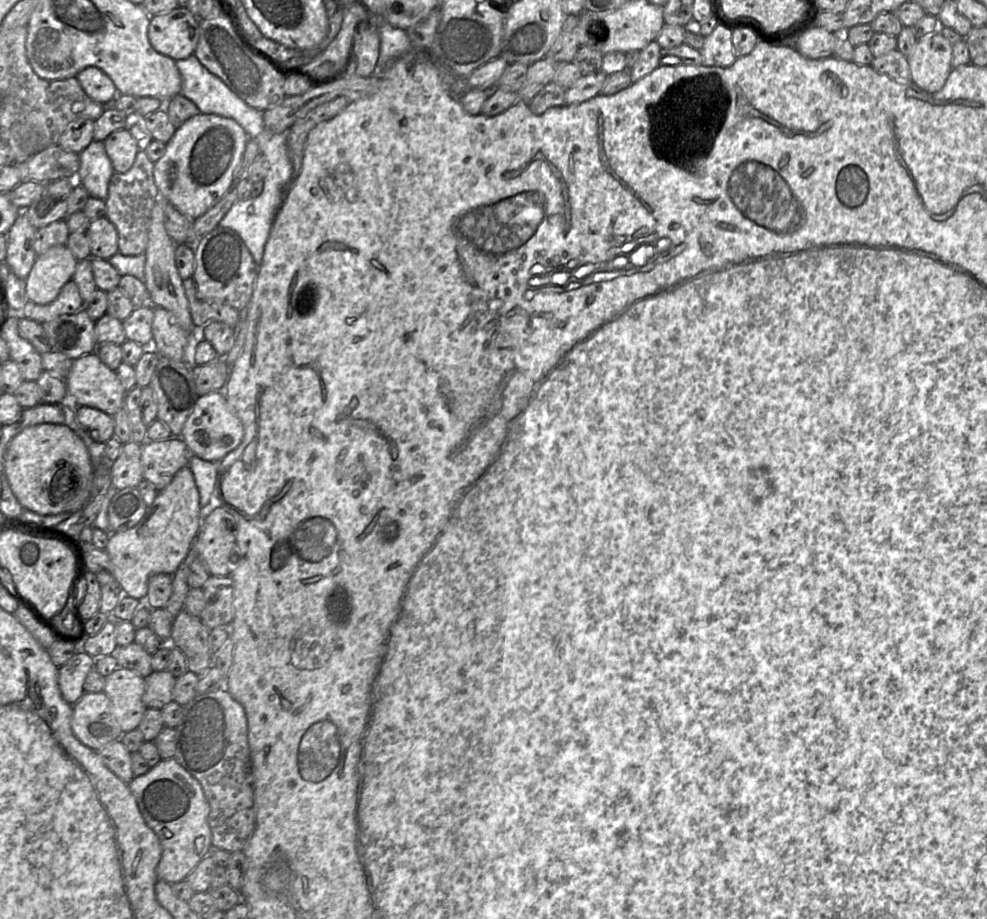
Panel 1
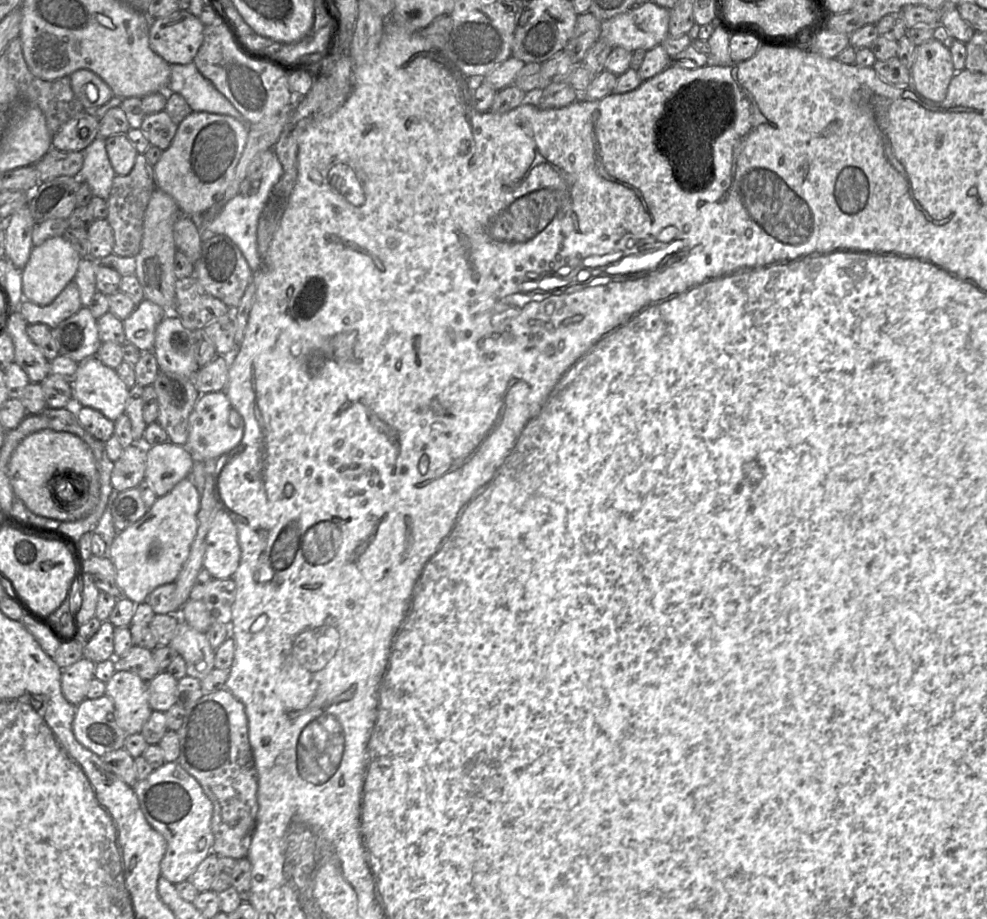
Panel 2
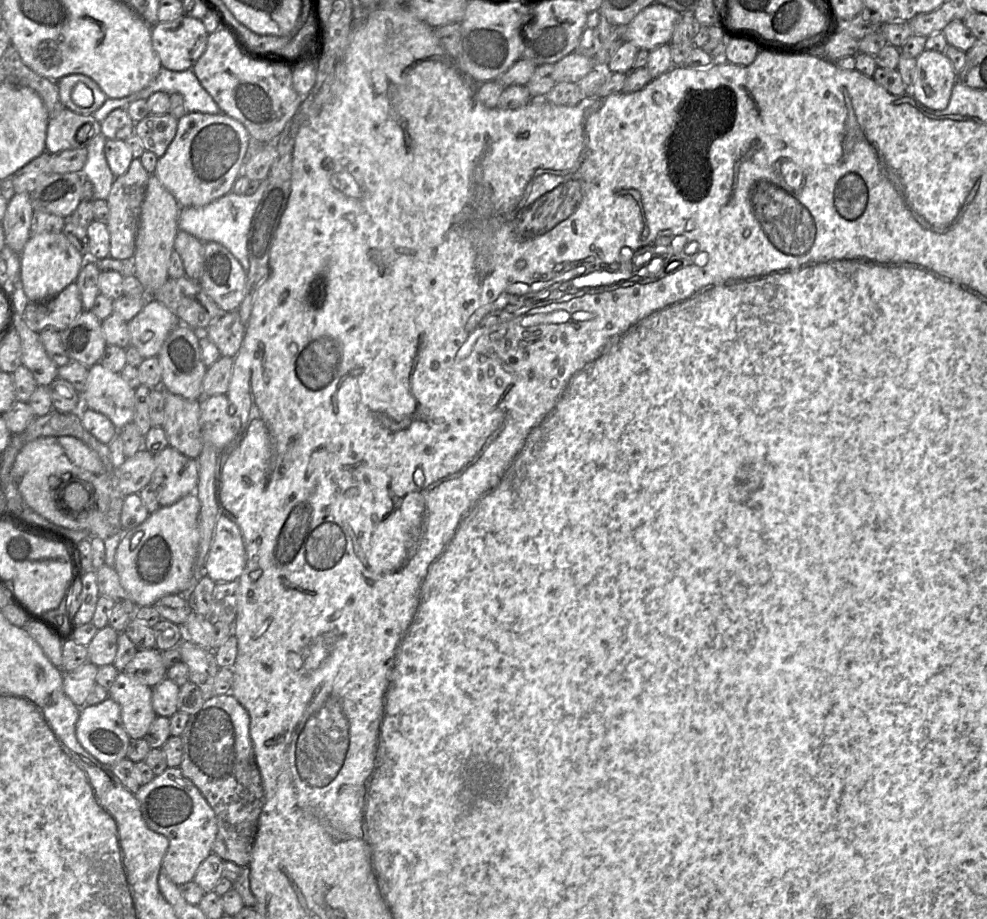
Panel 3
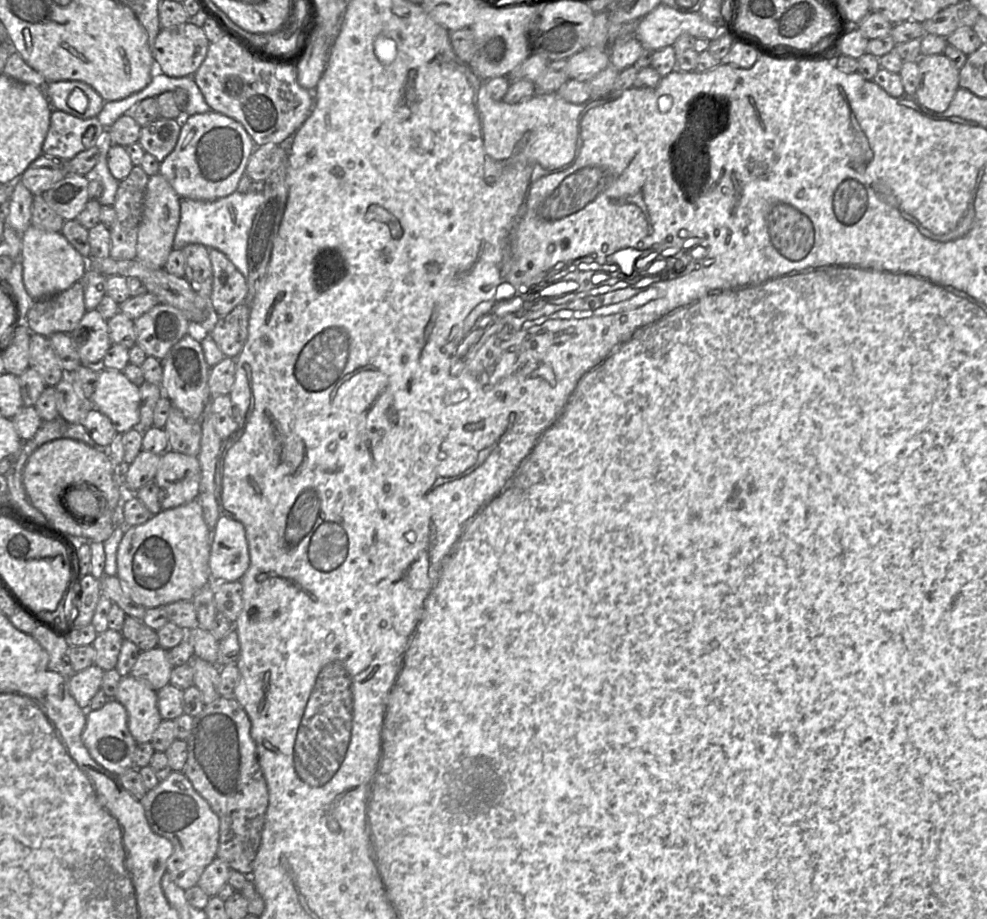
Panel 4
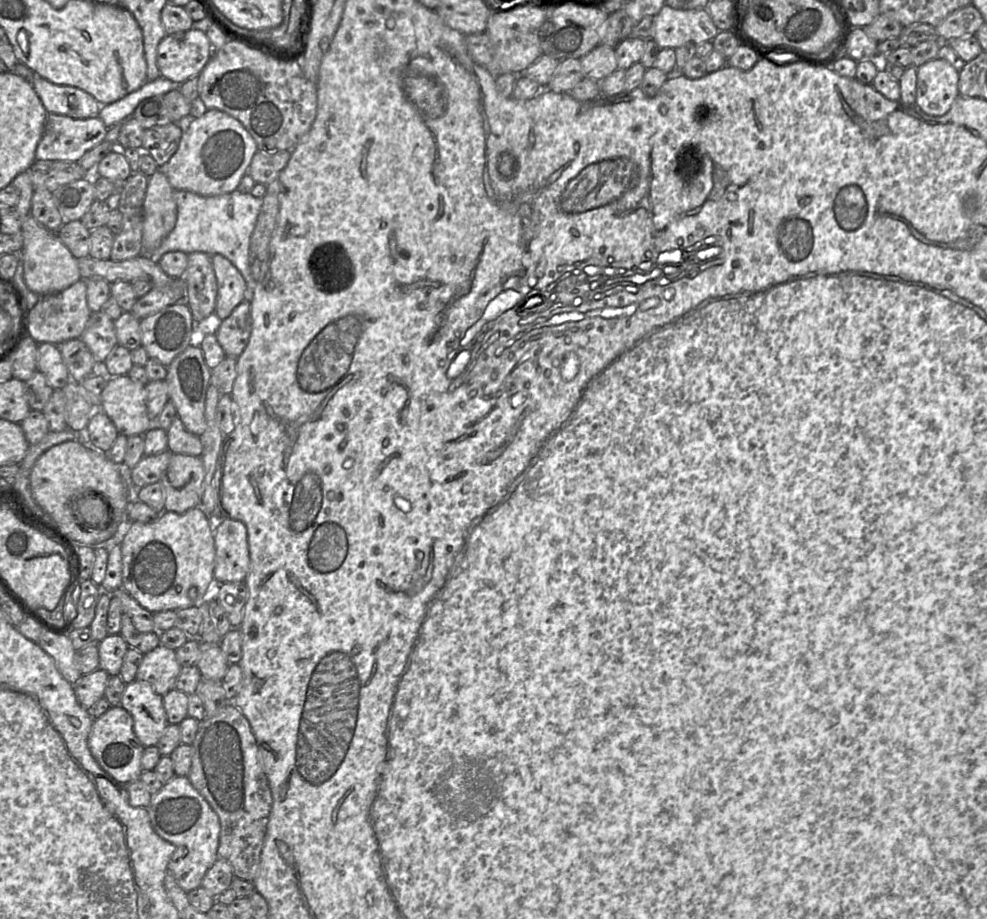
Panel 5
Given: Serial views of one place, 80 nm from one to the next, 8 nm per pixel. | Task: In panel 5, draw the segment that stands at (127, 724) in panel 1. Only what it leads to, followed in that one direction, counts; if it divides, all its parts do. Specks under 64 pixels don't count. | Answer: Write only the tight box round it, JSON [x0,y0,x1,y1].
[120,680,168,746]

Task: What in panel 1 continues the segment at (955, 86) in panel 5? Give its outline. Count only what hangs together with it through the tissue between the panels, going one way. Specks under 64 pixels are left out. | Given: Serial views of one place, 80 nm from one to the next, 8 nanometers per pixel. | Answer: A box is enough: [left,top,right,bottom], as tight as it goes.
[907,31,953,93]

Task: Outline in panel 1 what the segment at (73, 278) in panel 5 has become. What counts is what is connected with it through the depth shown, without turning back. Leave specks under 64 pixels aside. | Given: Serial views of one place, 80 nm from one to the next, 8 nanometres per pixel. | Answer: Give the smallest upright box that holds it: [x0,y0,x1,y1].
[25,245,77,305]

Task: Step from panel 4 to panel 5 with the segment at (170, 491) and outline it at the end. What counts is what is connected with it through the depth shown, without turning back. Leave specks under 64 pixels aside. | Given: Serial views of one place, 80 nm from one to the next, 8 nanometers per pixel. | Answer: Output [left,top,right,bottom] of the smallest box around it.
[161,454,205,513]

